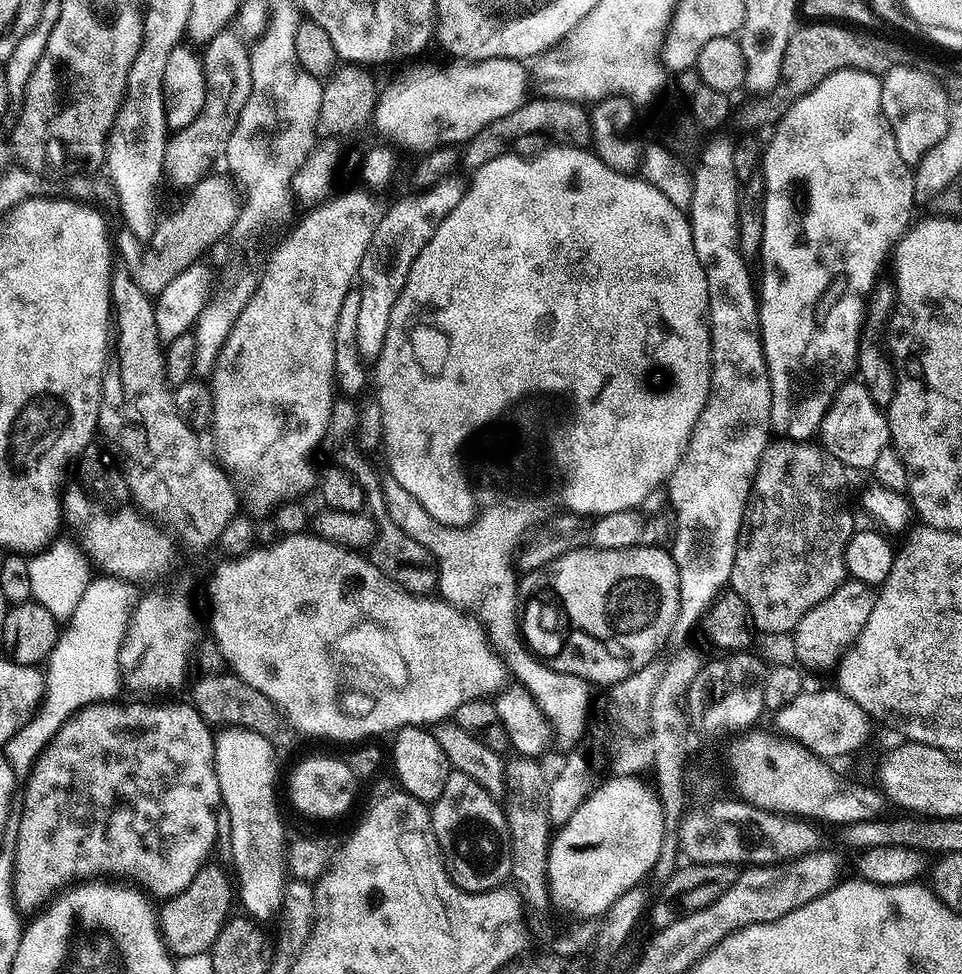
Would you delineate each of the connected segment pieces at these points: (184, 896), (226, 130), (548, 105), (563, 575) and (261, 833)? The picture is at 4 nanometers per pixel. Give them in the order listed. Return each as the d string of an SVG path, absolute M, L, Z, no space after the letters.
M215 862L205 864L204 869L186 886L184 892L169 896L158 908L158 927L164 947L173 957L193 956L211 949L212 943L218 938L222 926L230 918L234 904L234 886L230 876L223 872Z
M225 30L202 48L206 102L202 102L202 114L190 122L190 126L177 128L167 137L164 173L166 180L176 188L190 190L202 177L213 171L212 163L223 157L230 142L230 134L240 124L240 115L252 92L250 82L250 48L238 33Z
M551 98L525 99L518 110L514 110L498 122L490 122L490 126L482 126L474 138L470 138L462 148L462 164L468 170L481 168L486 162L494 162L494 158L505 155L515 140L523 136L549 136L549 141L565 148L588 148L592 143L592 117L583 103L575 100L554 100Z
M585 546L562 554L556 561L556 588L560 588L560 596L564 596L564 604L568 604L567 612L572 612L572 620L576 620L576 632L572 640L568 640L568 648L564 648L564 656L554 662L556 672L574 674L592 686L611 686L630 678L630 674L642 670L642 666L661 655L660 647L669 643L680 605L678 566L671 551L643 546L624 549Z
M224 726L215 733L214 766L218 774L218 786L223 811L226 813L226 836L232 851L232 864L236 867L234 884L238 889L238 900L244 903L243 911L257 921L265 922L277 915L284 897L286 883L286 835L280 821L280 808L276 805L276 756L278 749L262 734L249 728Z

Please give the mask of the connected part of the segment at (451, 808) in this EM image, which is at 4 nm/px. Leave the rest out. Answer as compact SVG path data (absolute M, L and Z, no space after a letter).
M449 771L442 794L431 805L432 829L454 883L464 892L488 892L511 877L510 834L503 807L474 778Z

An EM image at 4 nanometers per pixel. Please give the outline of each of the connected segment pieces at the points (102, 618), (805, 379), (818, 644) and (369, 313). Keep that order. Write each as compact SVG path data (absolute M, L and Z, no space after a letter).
M116 574L97 575L86 586L74 614L63 625L54 650L48 655L44 675L44 696L32 716L2 746L2 754L13 765L31 769L32 761L78 709L87 704L108 702L122 691L119 650L127 633L128 619L138 593Z
M838 70L814 90L810 90L802 98L798 98L788 107L781 120L775 121L771 129L772 137L766 140L766 147L762 152L762 203L764 205L764 229L758 265L764 273L758 276L758 303L760 305L760 341L764 347L764 361L768 367L770 390L772 391L772 405L770 418L772 419L772 432L777 437L790 440L811 441L819 433L820 423L836 391L857 371L860 354L860 334L864 323L866 301L876 281L881 275L880 267L885 267L890 253L895 249L900 237L908 231L913 223L912 208L917 207L916 191L914 190L913 169L902 160L898 154L898 147L888 119L882 110L882 90L880 77L864 70Z
M851 578L845 579L844 583L838 586L838 590L830 594L830 598L818 602L814 610L806 610L798 626L792 629L790 648L795 659L805 669L835 669L839 665L841 656L851 648L858 634L866 626L866 618L870 618L870 610L874 610L875 601L873 589L869 585Z
M455 175L446 176L442 180L413 191L413 196L404 196L392 205L383 209L378 226L374 230L374 238L370 238L370 246L366 246L366 254L362 254L362 266L358 277L360 305L358 306L358 350L365 362L375 362L382 354L382 346L386 338L386 326L390 326L390 310L394 310L394 302L398 302L398 294L402 294L402 286L406 286L406 274L410 274L410 266L414 266L414 258L422 254L422 246L430 242L434 230L462 202L465 181L456 180Z

